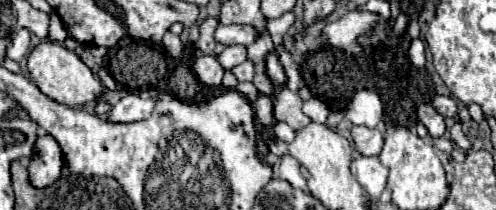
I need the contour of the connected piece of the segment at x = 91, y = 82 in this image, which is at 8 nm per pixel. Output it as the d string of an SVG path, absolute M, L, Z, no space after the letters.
M42 41L32 49L28 57L28 71L44 95L54 99L56 103L64 103L66 107L80 107L104 95L102 81L80 61L74 51L68 51L56 41Z

